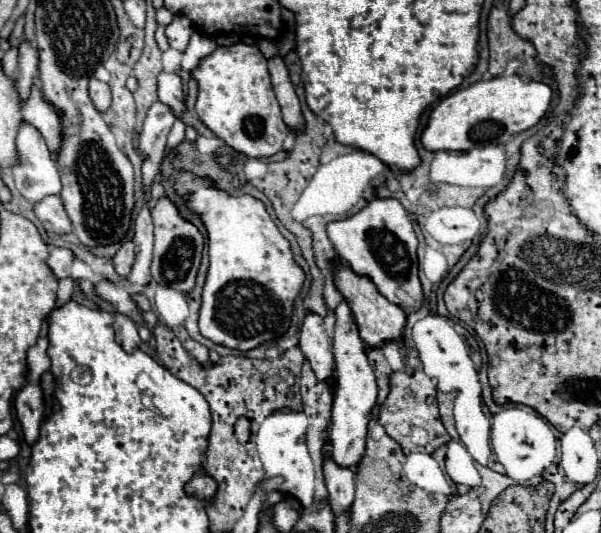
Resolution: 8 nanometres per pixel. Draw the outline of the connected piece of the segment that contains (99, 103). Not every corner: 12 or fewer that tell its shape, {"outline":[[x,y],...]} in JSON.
{"outline":[[91,78],[89,98],[99,112],[111,108],[107,84]]}

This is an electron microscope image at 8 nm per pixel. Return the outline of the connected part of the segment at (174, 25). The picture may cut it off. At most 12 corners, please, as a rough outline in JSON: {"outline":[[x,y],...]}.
{"outline":[[185,16],[165,28],[169,46],[183,52],[195,32]]}

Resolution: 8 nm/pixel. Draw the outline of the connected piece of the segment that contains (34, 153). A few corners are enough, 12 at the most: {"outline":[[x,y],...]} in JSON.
{"outline":[[21,122],[13,178],[33,204],[61,192],[45,138]]}

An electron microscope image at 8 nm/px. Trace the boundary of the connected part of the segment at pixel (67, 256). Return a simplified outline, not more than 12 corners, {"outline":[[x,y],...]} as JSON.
{"outline":[[51,248],[49,268],[55,278],[67,278],[75,254]]}

